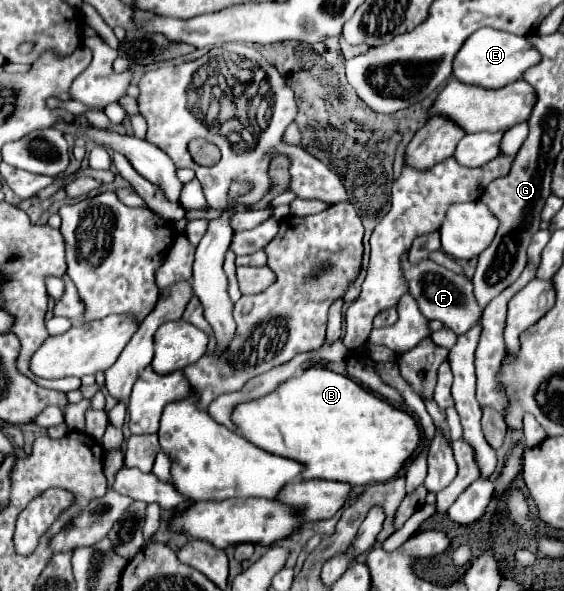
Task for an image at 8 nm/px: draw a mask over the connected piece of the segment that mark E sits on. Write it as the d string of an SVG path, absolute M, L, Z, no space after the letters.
M480 28L480 32L474 32L462 46L462 50L454 58L454 76L460 82L476 84L484 88L500 88L510 82L516 82L524 76L524 72L536 62L540 62L542 56L528 44L528 38L516 36L512 32L500 32L492 28Z

